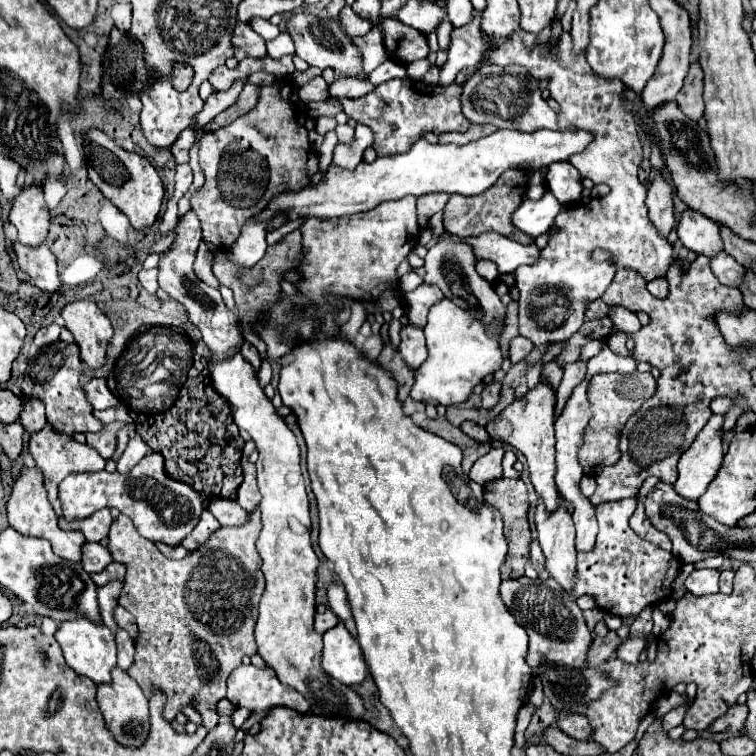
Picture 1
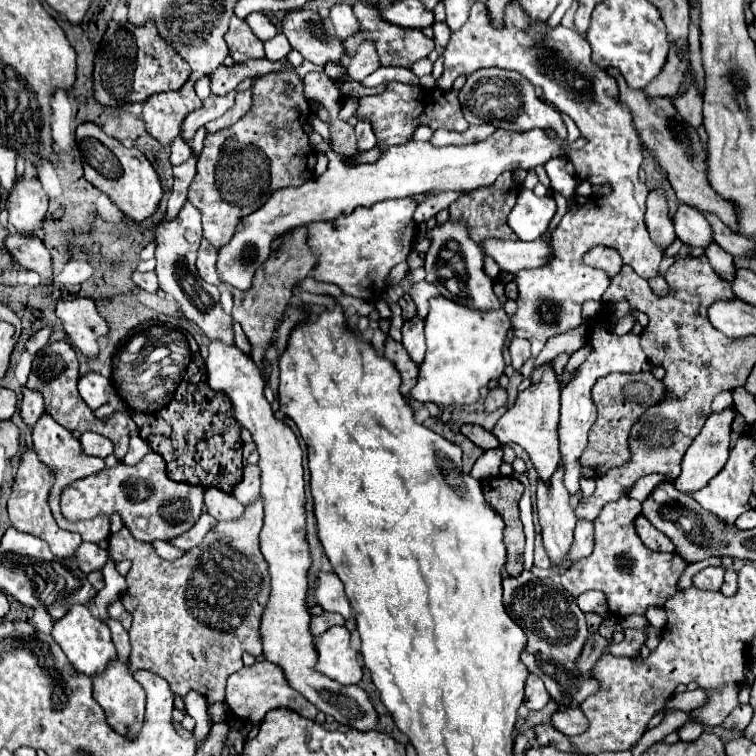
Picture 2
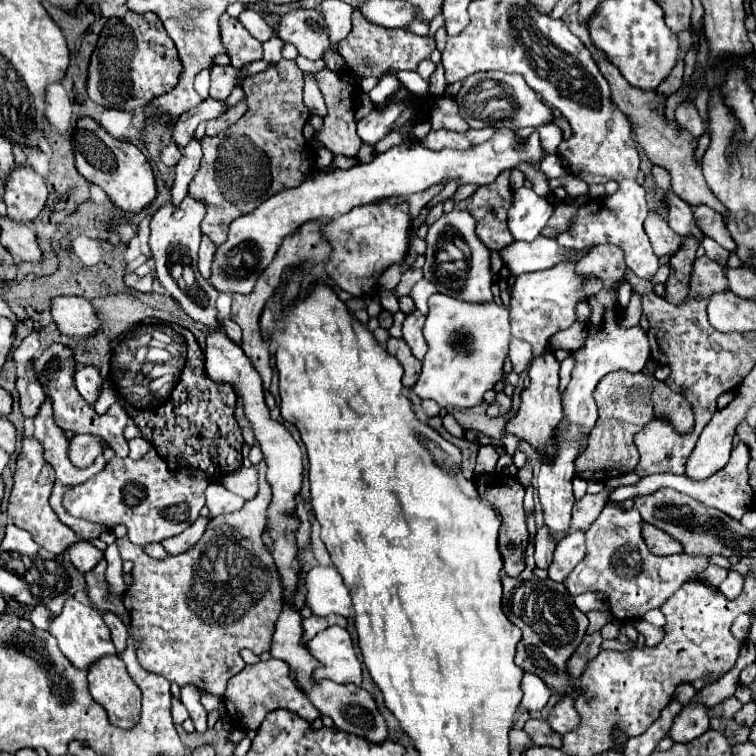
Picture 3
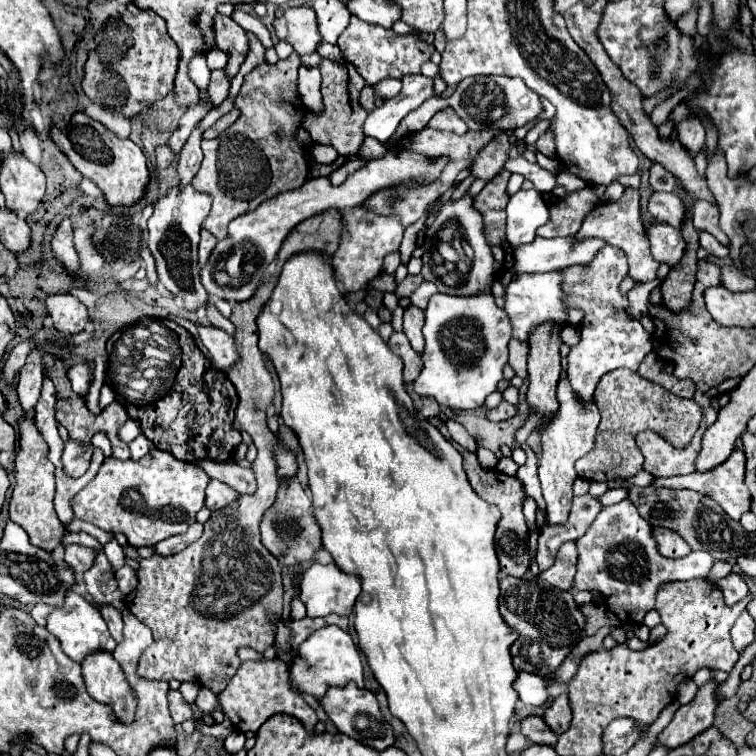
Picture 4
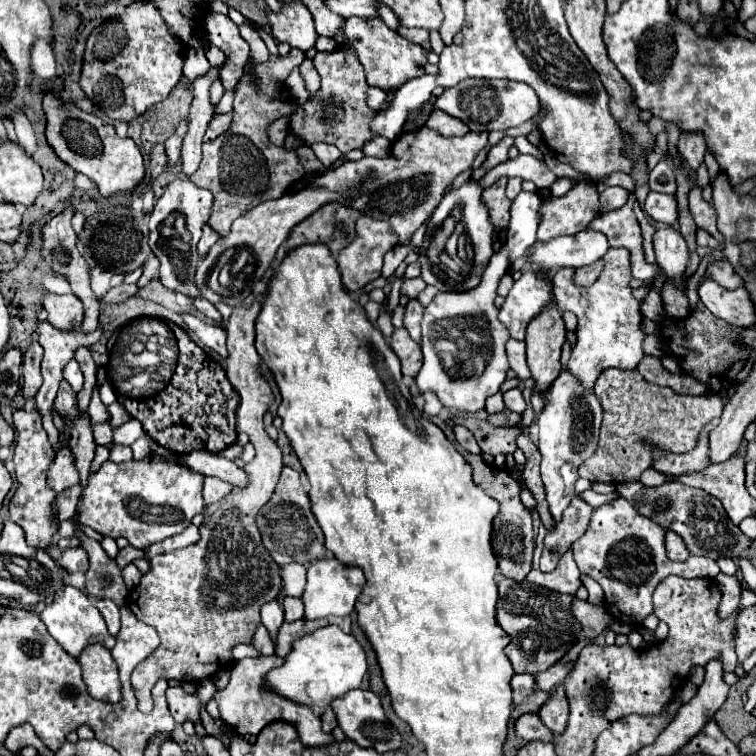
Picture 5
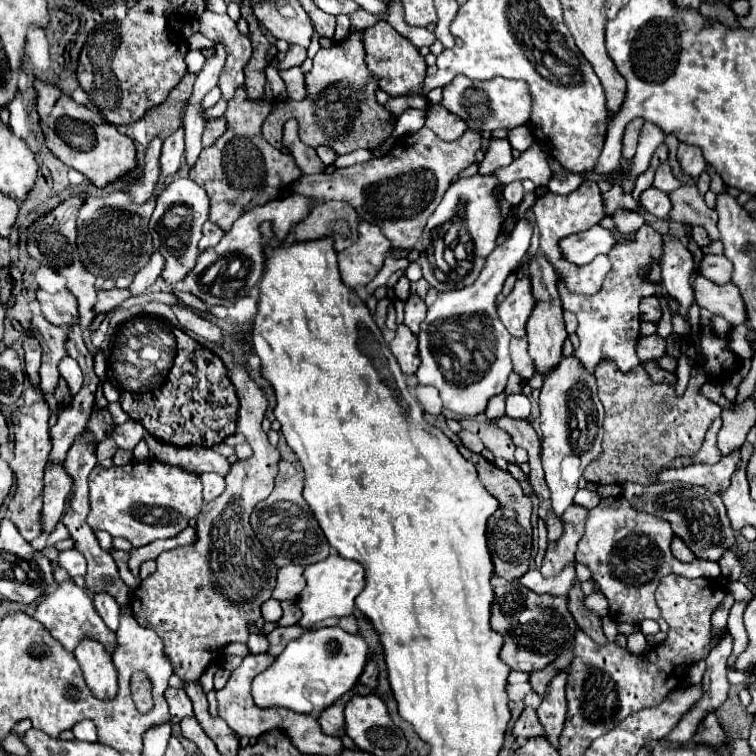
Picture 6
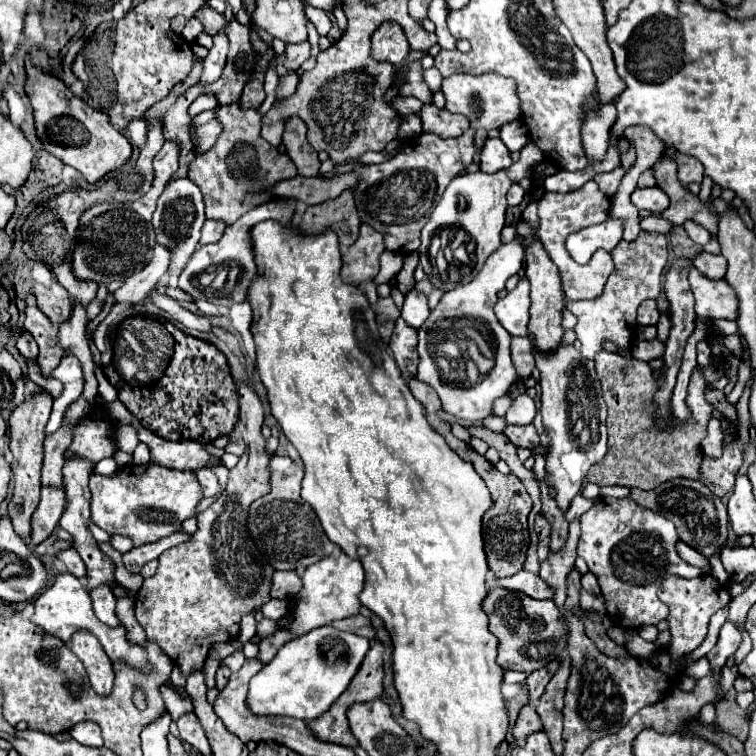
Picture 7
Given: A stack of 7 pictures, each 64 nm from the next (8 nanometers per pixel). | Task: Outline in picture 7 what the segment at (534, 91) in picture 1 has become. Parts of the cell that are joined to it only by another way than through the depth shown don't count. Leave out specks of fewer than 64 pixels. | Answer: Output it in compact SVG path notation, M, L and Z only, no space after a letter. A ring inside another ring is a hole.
M454 74L444 80L442 88L444 88L444 96L446 96L446 110L450 110L454 114L464 114L470 120L470 128L474 128L474 130L500 128L502 124L506 124L510 120L518 120L522 114L514 80L504 78L500 74L482 74L482 76Z

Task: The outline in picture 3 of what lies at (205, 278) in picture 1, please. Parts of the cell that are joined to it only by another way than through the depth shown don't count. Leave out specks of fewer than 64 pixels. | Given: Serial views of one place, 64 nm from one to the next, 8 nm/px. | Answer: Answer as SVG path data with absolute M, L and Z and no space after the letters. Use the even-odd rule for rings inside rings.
M204 234L202 242L200 242L200 258L198 258L198 270L204 278L208 278L208 274L210 274L210 264L212 264L214 252L216 252L214 242Z

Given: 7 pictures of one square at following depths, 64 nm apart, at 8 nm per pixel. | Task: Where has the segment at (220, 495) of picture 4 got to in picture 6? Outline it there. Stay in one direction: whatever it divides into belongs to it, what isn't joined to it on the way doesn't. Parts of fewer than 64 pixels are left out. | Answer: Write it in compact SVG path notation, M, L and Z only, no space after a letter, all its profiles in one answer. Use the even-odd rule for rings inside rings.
M206 472L206 474L200 474L200 478L202 478L202 484L204 484L204 502L210 502L210 500L218 498L226 488L224 478L218 476L218 474Z

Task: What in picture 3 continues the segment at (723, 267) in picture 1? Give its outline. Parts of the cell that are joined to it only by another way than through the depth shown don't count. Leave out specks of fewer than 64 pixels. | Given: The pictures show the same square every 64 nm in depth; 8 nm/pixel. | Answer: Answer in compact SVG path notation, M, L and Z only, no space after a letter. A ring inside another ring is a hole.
M704 236L700 244L702 244L702 248L706 250L706 256L708 256L710 260L716 260L718 264L726 264L730 252L726 252L726 250L716 242L716 240L712 240L710 236Z

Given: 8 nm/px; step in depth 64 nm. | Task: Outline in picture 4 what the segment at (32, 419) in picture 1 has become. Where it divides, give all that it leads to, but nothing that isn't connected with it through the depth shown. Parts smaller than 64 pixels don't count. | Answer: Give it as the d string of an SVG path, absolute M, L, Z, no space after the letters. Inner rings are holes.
M34 346L34 352L30 352L24 368L20 370L18 376L18 396L20 396L20 404L24 410L30 410L36 406L38 396L40 396L40 388L42 388L42 350L40 346Z

